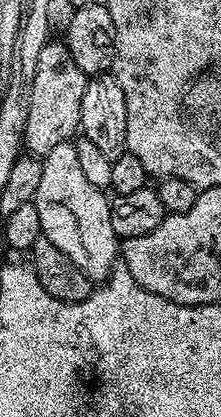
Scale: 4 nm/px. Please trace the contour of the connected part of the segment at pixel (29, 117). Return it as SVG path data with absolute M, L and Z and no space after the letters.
M50 41L38 56L38 69L34 69L34 81L30 89L30 113L26 113L24 147L31 154L43 157L54 145L69 142L80 131L82 117L82 93L86 93L89 76L78 69L74 57L70 57L68 44Z

